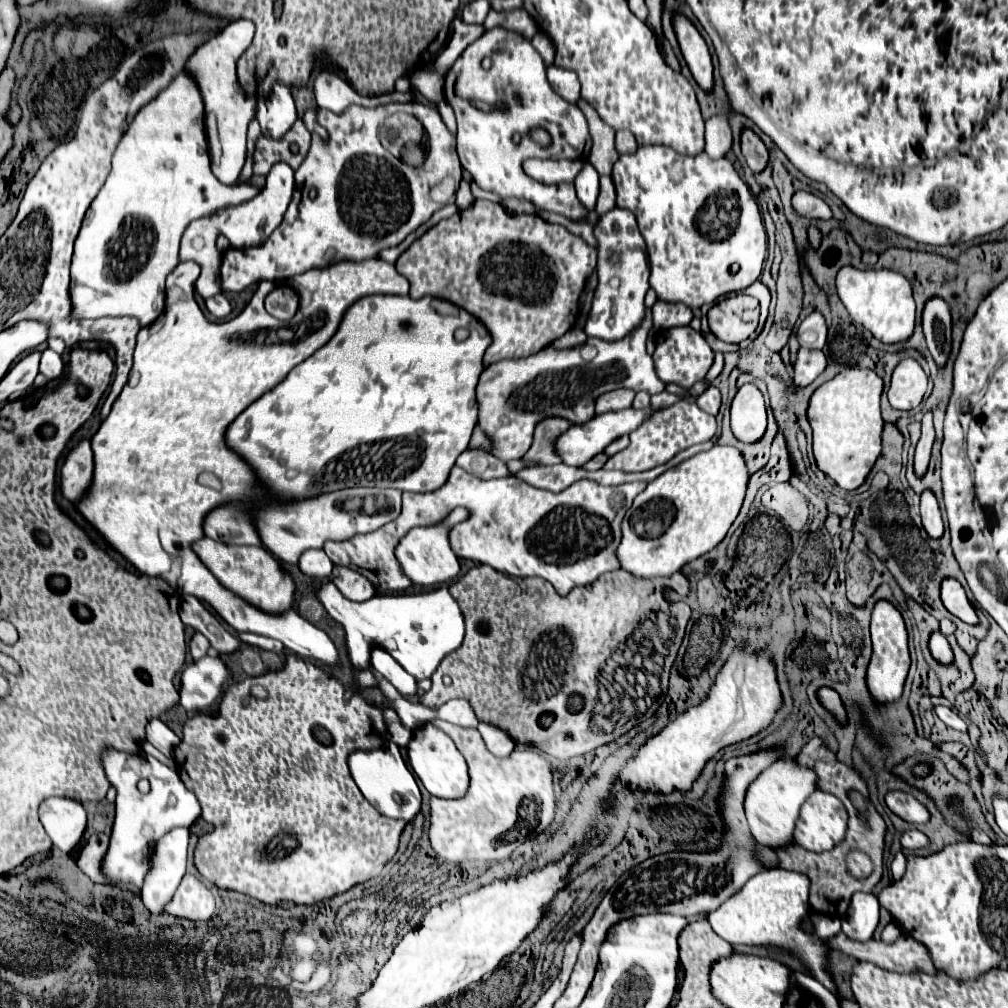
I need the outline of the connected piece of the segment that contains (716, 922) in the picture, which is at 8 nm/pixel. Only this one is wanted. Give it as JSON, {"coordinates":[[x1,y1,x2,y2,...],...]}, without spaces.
{"coordinates":[[767,870,755,874,733,898,721,904,715,912,707,914,707,920,715,934,719,934,729,944,745,944,745,946,763,946,773,944,791,950,813,974,813,978,821,980,825,988,835,992,835,984,827,972,827,944,823,938,813,932,807,934,801,930,801,922,809,912,810,881,807,876,789,870]]}

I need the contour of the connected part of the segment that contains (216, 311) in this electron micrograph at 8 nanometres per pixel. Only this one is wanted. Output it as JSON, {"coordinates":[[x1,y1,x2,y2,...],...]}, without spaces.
{"coordinates":[[217,294,217,296,213,296,213,298,207,298,205,304,207,304,207,310,209,310,215,318,225,318,225,316,231,312,231,304,229,304,229,300,227,300,225,294]]}

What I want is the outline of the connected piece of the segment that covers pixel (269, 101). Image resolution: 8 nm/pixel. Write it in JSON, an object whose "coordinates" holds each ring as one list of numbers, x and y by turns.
{"coordinates":[[281,82,273,86,267,98,259,98,257,105,257,120,261,124,263,136,281,138,297,120,297,110,291,98,291,90]]}

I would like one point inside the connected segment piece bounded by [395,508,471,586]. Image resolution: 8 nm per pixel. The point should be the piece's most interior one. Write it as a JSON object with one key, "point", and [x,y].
{"point":[424,556]}

